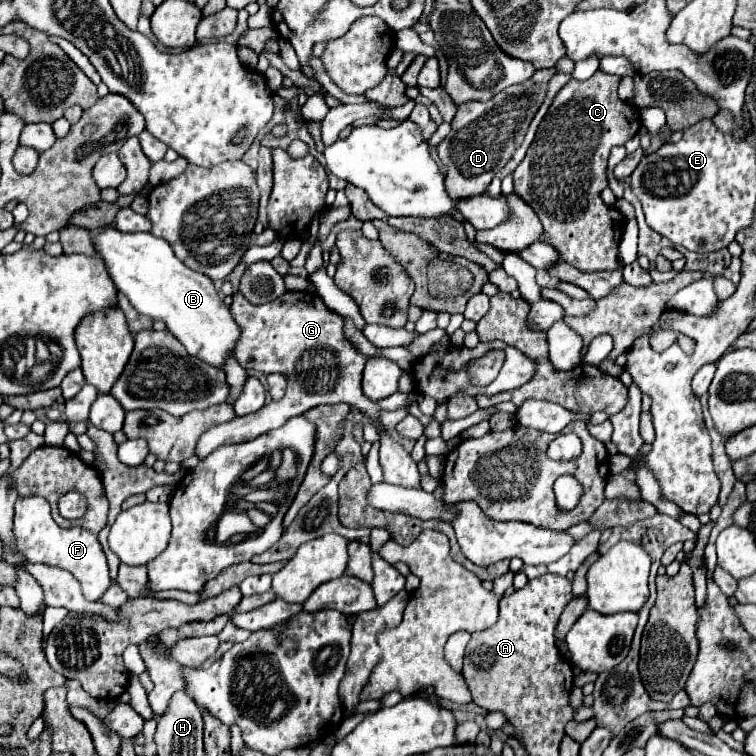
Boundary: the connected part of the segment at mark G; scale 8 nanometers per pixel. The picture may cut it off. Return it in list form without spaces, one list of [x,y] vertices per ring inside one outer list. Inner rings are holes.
[[[243,294],[233,296],[231,314],[235,322],[241,328],[241,340],[235,348],[235,358],[245,370],[261,370],[265,374],[279,372],[287,378],[287,392],[285,398],[279,402],[265,404],[257,414],[237,416],[231,422],[219,424],[205,432],[197,442],[195,456],[203,460],[209,456],[215,448],[225,444],[241,444],[249,442],[269,430],[275,430],[283,426],[289,418],[301,416],[307,410],[321,406],[321,404],[339,404],[345,402],[353,408],[357,408],[369,422],[373,422],[379,430],[379,442],[381,452],[379,460],[383,466],[383,476],[387,484],[407,486],[407,488],[419,488],[419,470],[413,462],[411,454],[395,442],[389,432],[381,426],[379,416],[381,408],[377,402],[369,400],[361,390],[361,372],[365,368],[367,358],[359,354],[343,336],[343,324],[341,316],[331,312],[323,300],[317,294],[299,294],[295,302],[285,302],[285,296],[279,296],[273,302],[267,304],[251,304],[245,300]]]

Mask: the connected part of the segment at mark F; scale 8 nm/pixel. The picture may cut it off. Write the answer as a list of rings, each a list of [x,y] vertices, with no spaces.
[[[41,496],[17,498],[15,516],[13,516],[13,536],[15,536],[17,548],[23,550],[25,558],[29,562],[57,566],[57,568],[65,568],[67,572],[71,572],[79,580],[85,598],[99,600],[111,586],[107,558],[105,558],[105,552],[103,552],[97,536],[79,526],[69,528],[69,530],[59,528],[55,524],[55,520],[51,518],[51,508],[45,498],[41,498]]]

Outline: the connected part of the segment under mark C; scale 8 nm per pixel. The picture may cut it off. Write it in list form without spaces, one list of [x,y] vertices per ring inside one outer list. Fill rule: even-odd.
[[[597,70],[589,80],[579,82],[571,80],[561,88],[561,92],[555,96],[547,116],[543,118],[537,136],[527,150],[527,156],[513,172],[513,184],[517,196],[521,196],[539,216],[545,232],[545,242],[553,244],[561,252],[561,258],[575,266],[581,272],[593,272],[593,270],[615,270],[621,268],[617,260],[617,248],[621,242],[625,218],[619,210],[607,208],[603,204],[601,190],[607,186],[607,158],[609,150],[613,146],[625,144],[629,138],[633,138],[641,128],[641,116],[637,108],[631,108],[629,104],[621,102],[617,96],[617,86],[621,78],[615,74],[605,74]]]

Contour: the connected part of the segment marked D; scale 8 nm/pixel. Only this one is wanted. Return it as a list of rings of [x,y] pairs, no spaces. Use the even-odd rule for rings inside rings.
[[[537,70],[529,80],[513,84],[493,94],[493,98],[487,102],[469,100],[461,104],[451,122],[449,136],[437,146],[437,154],[443,166],[447,168],[445,186],[453,200],[483,196],[487,192],[495,174],[507,164],[513,152],[521,146],[533,116],[537,114],[539,106],[545,100],[547,84],[553,74],[555,70],[551,72]]]

